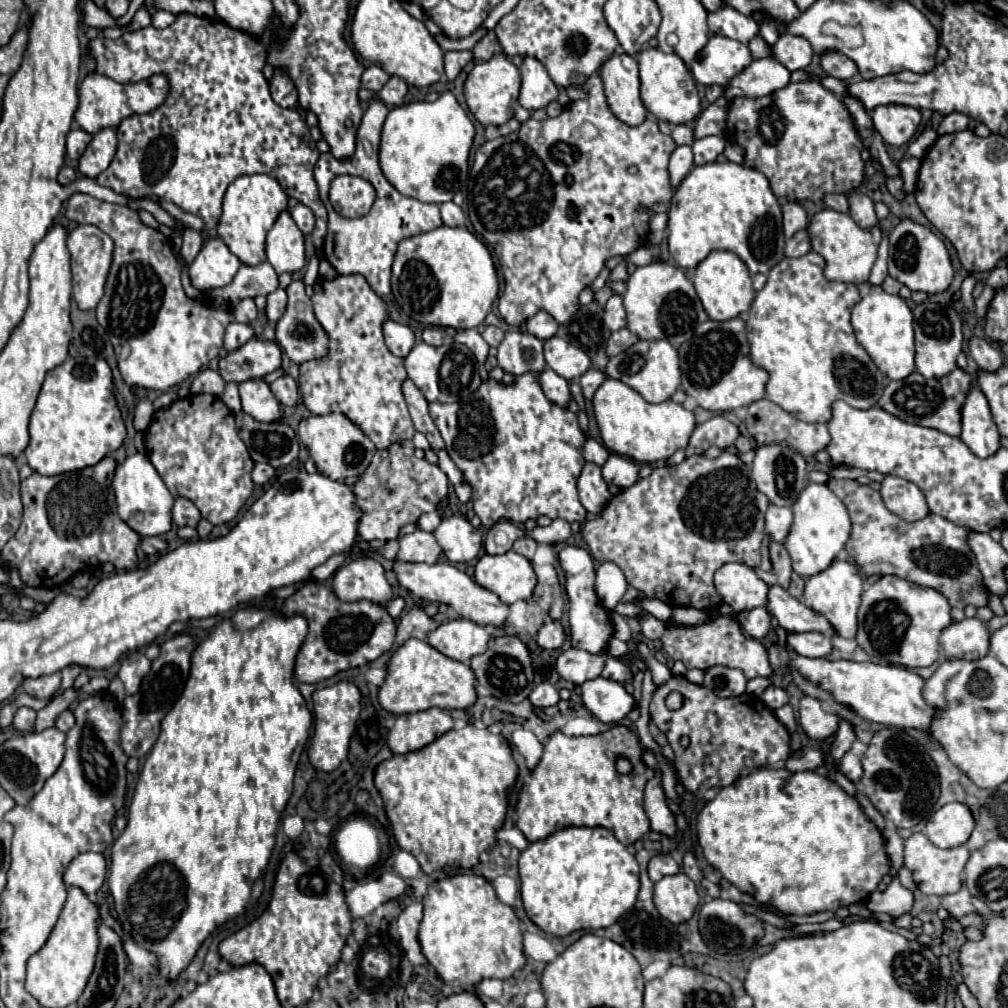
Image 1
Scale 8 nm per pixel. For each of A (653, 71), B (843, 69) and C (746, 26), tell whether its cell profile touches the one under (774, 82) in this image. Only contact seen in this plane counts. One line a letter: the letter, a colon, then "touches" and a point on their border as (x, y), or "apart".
A: apart
B: apart
C: apart

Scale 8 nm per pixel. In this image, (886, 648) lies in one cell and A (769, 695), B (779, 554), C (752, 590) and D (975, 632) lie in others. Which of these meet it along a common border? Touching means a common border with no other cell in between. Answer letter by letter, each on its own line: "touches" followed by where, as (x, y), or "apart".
A: apart
B: apart
C: apart
D: touches (939, 637)

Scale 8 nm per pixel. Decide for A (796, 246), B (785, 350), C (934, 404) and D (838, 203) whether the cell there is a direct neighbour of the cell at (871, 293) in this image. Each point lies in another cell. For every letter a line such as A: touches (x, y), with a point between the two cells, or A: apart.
A: apart
B: touches (857, 340)
C: touches (901, 378)
D: apart

